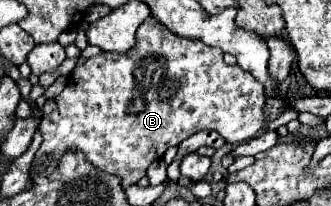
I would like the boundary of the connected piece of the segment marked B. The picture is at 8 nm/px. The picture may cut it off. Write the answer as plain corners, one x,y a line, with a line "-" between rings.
150,16
136,30
136,44
132,50
126,54
100,52
70,74
66,88
56,96
58,110
42,116
42,144
32,160
32,172
50,174
56,170
60,158
68,150
76,150
82,152
86,160
102,172
118,176
122,188
126,190
142,176
146,176
146,168
152,162
162,160
170,146
178,146
182,140
196,132
216,130
232,146
256,138
268,126
268,122
264,122
264,86
240,66
228,66
222,56
224,52
220,52
220,48
206,46
198,38
178,36

